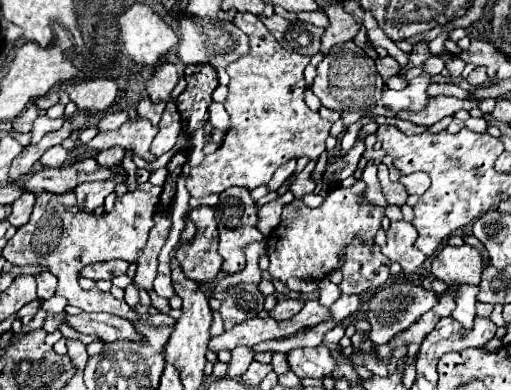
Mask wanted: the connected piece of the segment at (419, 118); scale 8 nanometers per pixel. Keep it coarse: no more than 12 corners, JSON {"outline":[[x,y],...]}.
{"outline":[[429,97],[419,113],[399,119],[431,127],[459,109],[477,107],[477,99]]}

